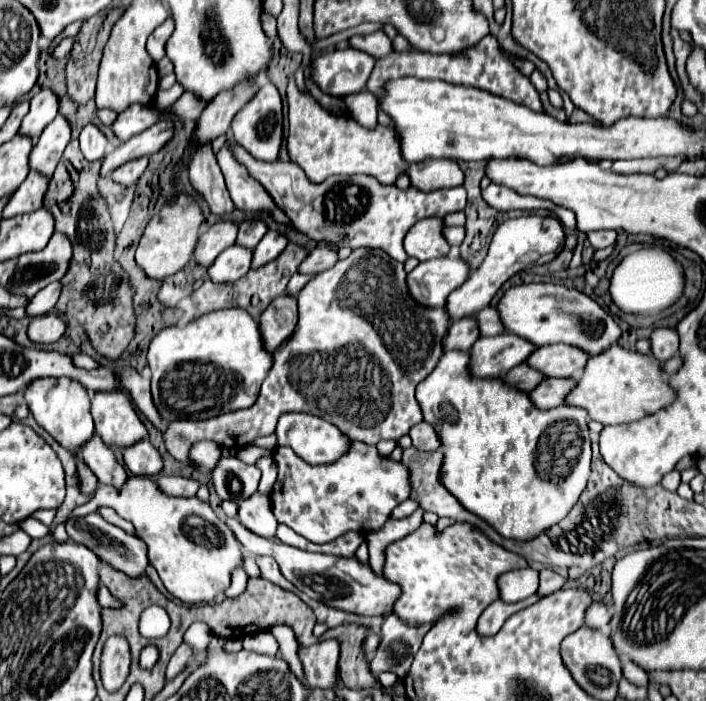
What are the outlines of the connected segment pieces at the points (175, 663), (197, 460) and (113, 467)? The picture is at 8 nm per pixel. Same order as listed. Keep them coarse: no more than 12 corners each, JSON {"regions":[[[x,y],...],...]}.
{"regions":[[[185,642],[171,657],[166,680],[174,679],[186,666],[194,651]],[[211,441],[193,445],[189,457],[195,467],[209,473],[221,457]],[[97,435],[81,447],[85,463],[101,481],[121,489],[125,467]]]}

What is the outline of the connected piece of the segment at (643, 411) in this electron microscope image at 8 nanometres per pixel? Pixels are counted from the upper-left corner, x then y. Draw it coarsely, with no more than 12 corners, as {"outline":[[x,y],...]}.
{"outline":[[611,345],[589,357],[567,405],[639,421],[673,401],[661,365]]}

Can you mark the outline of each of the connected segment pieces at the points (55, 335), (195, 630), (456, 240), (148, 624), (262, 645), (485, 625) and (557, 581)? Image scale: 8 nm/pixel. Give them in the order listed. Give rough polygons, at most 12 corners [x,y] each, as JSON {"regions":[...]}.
{"regions":[[[55,313],[35,317],[27,337],[33,343],[55,343],[65,331]],[[193,623],[185,641],[197,643],[195,651],[205,651],[211,629],[205,623]],[[443,227],[443,237],[451,247],[465,239],[465,227]],[[161,607],[141,613],[139,633],[157,639],[169,631],[169,617]],[[271,633],[243,637],[243,647],[269,657],[279,653]],[[531,595],[519,603],[493,601],[479,617],[477,631],[497,633],[507,617],[533,605]],[[551,569],[539,573],[539,597],[559,591],[565,583]]]}

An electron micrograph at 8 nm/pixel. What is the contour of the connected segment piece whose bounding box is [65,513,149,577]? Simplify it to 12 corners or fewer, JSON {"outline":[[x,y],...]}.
{"outline":[[99,513],[71,517],[73,543],[129,577],[149,565],[147,545]]}

